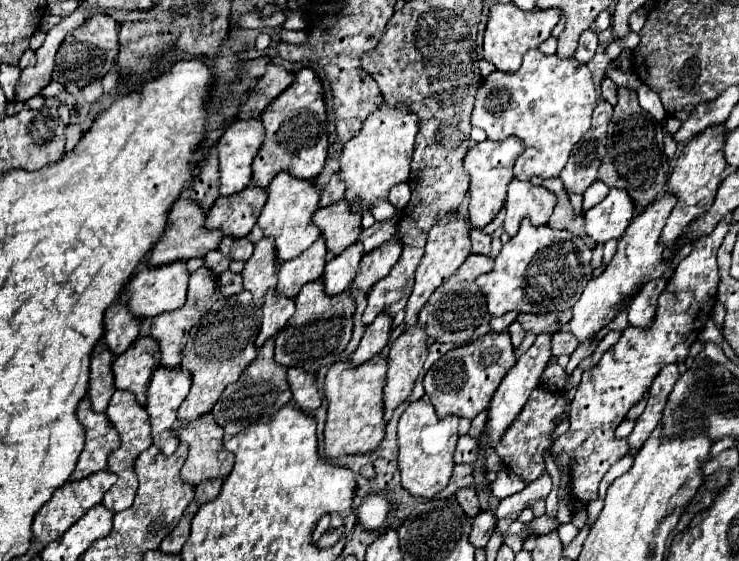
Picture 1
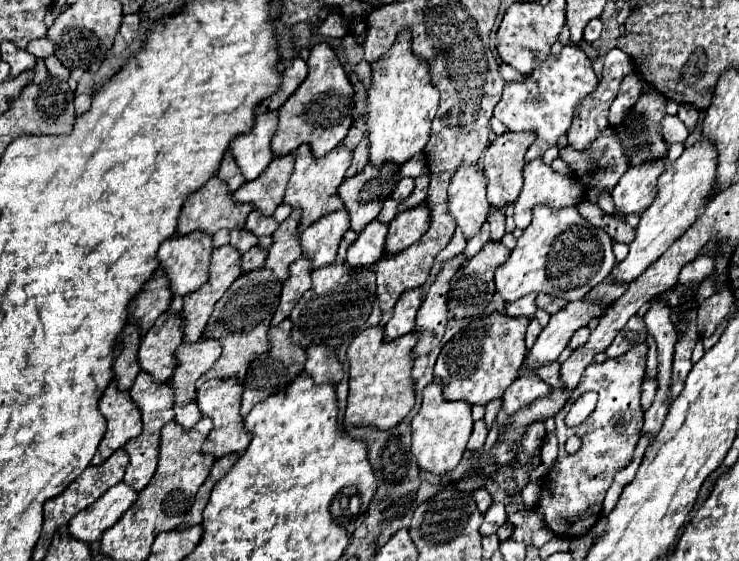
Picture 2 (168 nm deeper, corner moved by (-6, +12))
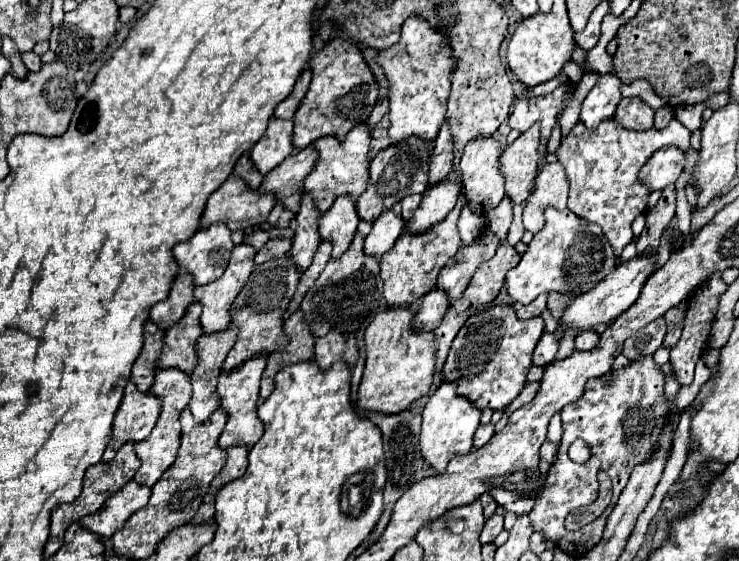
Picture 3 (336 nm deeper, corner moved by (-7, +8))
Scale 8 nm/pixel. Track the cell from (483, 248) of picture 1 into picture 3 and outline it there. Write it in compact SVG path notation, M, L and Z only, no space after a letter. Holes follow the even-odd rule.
M508 196L502 198L502 202L488 214L488 228L490 232L496 232L496 236L500 236L500 240L506 238L510 222L512 222L512 200Z

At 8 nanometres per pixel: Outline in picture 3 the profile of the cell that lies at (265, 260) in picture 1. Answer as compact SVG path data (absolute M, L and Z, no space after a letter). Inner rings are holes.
M304 196L302 198L302 208L296 216L296 230L294 230L294 244L292 244L292 262L304 272L310 264L312 258L322 242L320 234L318 234L318 220L320 220L320 212L314 204L312 196Z

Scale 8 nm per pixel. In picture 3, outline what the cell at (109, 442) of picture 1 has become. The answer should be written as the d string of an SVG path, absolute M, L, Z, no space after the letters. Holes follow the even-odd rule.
M128 382L124 400L114 418L114 428L112 428L114 434L102 460L108 462L118 452L118 448L128 440L134 442L146 440L160 416L160 408L162 402L152 392L138 392L136 384Z

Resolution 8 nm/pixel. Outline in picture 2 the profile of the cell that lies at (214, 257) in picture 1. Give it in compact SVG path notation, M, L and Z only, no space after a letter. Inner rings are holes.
M233 230L231 232L231 242L233 248L239 248L241 254L245 254L247 250L251 250L257 244L257 238L253 234L249 234L247 230Z

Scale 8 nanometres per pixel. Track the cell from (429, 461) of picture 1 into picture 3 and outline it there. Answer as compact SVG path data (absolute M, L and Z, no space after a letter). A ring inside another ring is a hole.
M442 382L438 386L438 390L428 398L424 412L422 412L422 434L420 434L420 448L422 448L422 456L424 460L430 462L430 466L436 472L444 472L448 462L454 456L464 456L472 450L472 436L476 432L476 428L480 426L480 410L476 406L472 406L472 402L460 394L456 394L456 382Z

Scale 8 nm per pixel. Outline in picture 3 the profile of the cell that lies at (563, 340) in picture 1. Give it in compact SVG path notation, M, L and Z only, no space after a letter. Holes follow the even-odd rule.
M594 330L580 332L576 336L576 350L592 350L598 346L598 342L600 342L600 334L596 334Z

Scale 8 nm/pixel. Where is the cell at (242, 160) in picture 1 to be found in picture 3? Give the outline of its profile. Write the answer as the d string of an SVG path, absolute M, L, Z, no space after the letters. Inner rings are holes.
M280 118L270 120L266 134L250 150L254 166L260 170L262 176L274 170L286 156L294 154L296 148L292 144L292 134L294 134L292 120L280 120Z

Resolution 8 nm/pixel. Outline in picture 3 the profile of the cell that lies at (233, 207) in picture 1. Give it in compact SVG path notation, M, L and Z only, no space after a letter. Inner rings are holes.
M306 146L304 150L288 156L282 164L278 164L270 174L264 176L260 192L276 194L280 202L292 212L300 210L300 200L304 192L304 178L316 166L318 152L314 146Z

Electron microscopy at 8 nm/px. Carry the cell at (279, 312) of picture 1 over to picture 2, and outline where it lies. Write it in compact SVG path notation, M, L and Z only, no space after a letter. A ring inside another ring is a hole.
M299 258L295 264L289 266L289 276L283 282L279 308L271 320L273 326L277 326L283 318L289 316L291 308L297 304L297 300L311 288L311 262L307 258Z

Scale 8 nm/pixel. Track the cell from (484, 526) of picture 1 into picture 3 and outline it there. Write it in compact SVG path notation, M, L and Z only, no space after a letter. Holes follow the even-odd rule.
M494 514L492 518L488 518L486 524L484 524L484 530L480 534L480 542L482 544L494 542L494 538L502 532L502 522L504 522L504 516L502 514Z

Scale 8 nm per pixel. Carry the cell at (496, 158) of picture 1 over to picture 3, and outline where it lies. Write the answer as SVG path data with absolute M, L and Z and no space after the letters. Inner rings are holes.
M534 124L518 140L506 146L502 154L506 194L512 198L514 204L524 202L532 192L534 178L538 176L538 162L540 162L538 146L540 146L540 124Z

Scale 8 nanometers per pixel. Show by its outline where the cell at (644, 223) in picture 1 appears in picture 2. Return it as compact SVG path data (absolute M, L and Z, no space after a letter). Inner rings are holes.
M697 140L659 176L655 200L641 214L635 238L629 244L629 254L613 266L609 278L613 278L619 284L631 284L637 276L641 276L645 268L653 264L653 260L657 260L677 240L677 236L681 236L681 232L685 232L687 224L691 224L691 220L699 216L699 212L703 212L703 204L707 204L709 196L713 194L711 192L713 182L715 182L715 152L711 152L711 144L703 144L703 140Z

